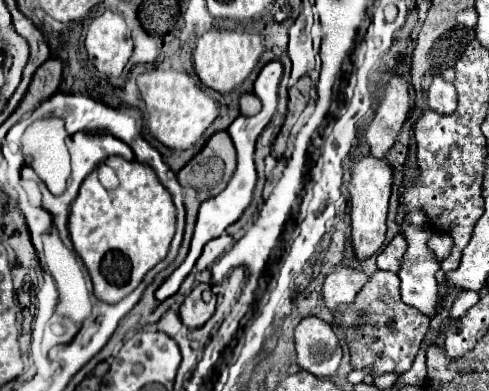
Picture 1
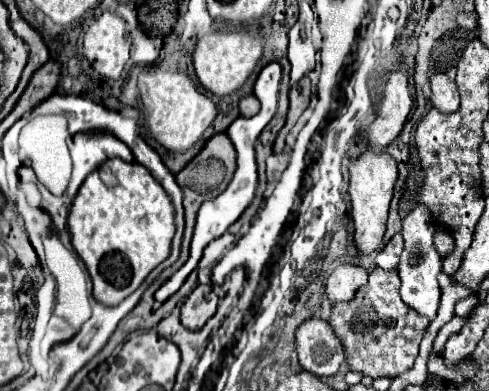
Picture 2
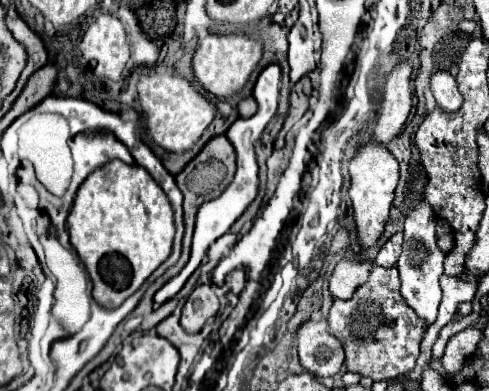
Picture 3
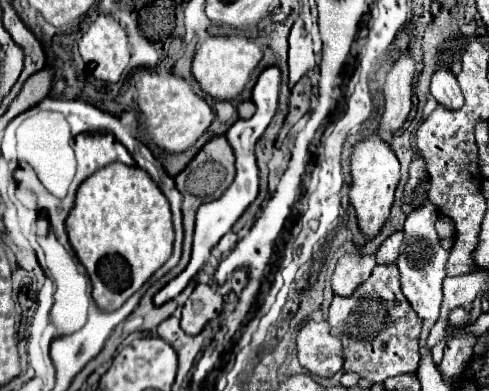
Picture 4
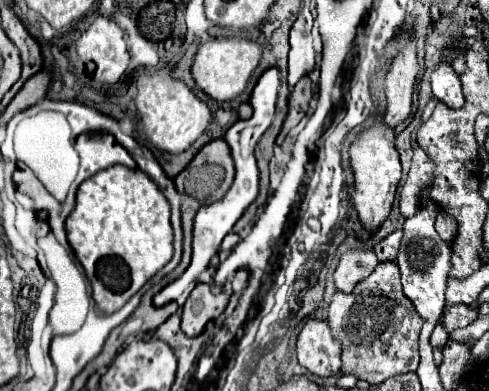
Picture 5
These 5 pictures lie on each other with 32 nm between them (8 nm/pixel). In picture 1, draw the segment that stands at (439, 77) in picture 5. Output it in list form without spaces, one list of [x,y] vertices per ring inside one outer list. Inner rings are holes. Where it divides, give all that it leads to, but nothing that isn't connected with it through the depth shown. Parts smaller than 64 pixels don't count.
[[[434,76],[428,90],[428,106],[440,114],[452,114],[458,106],[458,94],[452,82],[446,82],[442,76]]]

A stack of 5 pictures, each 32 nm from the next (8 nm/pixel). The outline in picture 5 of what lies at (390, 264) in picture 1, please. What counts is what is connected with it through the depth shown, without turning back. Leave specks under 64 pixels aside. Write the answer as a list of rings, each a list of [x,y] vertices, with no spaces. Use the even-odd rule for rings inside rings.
[[[396,230],[396,232],[388,234],[384,240],[376,242],[374,252],[376,252],[376,256],[378,256],[380,262],[396,260],[396,256],[398,256],[398,246],[400,246],[400,238],[402,238],[402,230]]]

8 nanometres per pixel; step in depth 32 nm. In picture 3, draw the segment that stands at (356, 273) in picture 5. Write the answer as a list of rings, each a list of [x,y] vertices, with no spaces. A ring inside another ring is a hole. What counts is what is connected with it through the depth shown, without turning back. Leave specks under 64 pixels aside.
[[[342,258],[332,276],[330,276],[330,292],[334,298],[350,298],[352,292],[362,286],[372,270],[372,260],[356,260],[356,258]]]

